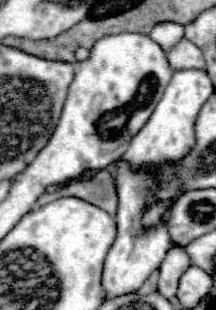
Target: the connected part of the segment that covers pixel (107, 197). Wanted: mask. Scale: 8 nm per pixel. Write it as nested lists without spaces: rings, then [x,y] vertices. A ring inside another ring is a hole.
[[[100,170],[96,172],[96,176],[92,180],[74,180],[62,188],[58,188],[54,194],[44,194],[38,204],[46,204],[50,200],[62,198],[62,196],[76,196],[82,198],[102,210],[106,210],[108,214],[116,214],[116,206],[118,206],[118,198],[116,198],[116,184],[110,172]]]

